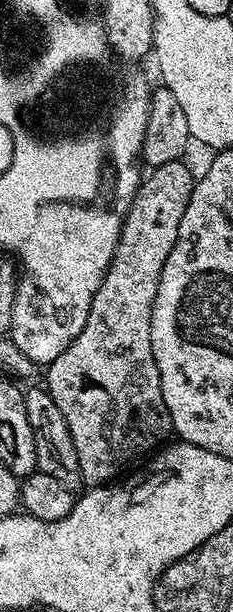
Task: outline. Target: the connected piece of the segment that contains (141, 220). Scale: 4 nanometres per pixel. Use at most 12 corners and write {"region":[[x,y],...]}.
{"region":[[194,171],[135,188],[46,367],[89,488],[173,434],[150,321]]}

